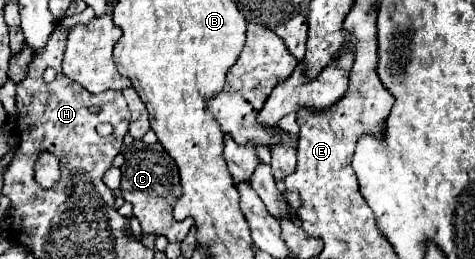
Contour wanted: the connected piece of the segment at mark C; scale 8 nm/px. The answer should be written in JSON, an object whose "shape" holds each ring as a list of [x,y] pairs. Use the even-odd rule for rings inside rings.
{"shape":[[[134,142],[132,146],[126,146],[122,150],[124,154],[124,164],[120,166],[122,170],[122,196],[126,202],[134,206],[134,216],[140,220],[140,226],[146,234],[162,234],[170,242],[182,242],[194,224],[194,218],[186,218],[182,222],[176,222],[172,216],[172,206],[176,198],[180,196],[180,178],[178,178],[178,168],[170,154],[164,150],[160,142],[156,144],[142,144]]]}

